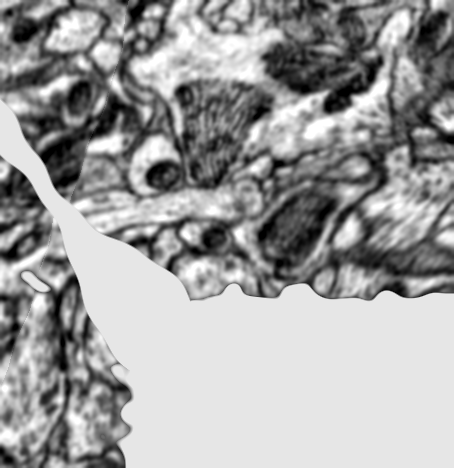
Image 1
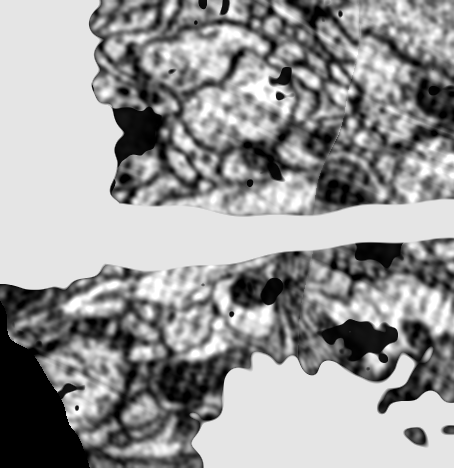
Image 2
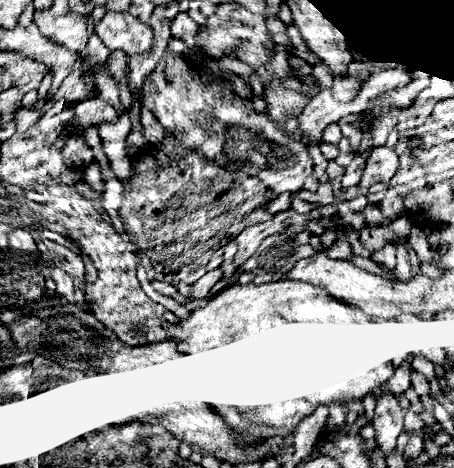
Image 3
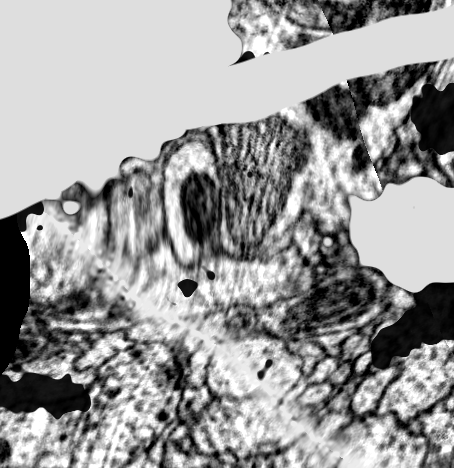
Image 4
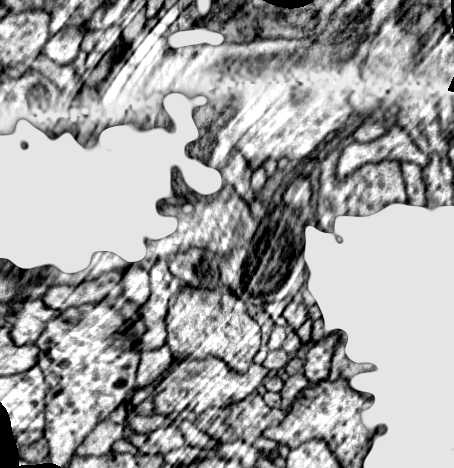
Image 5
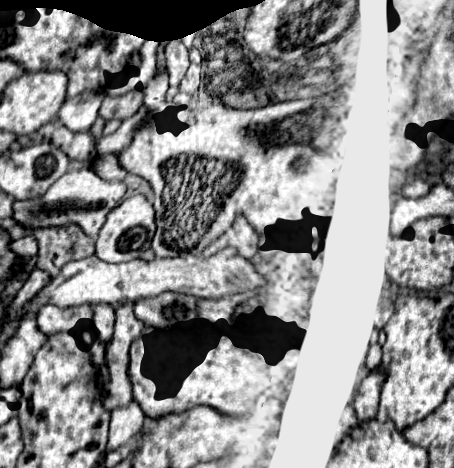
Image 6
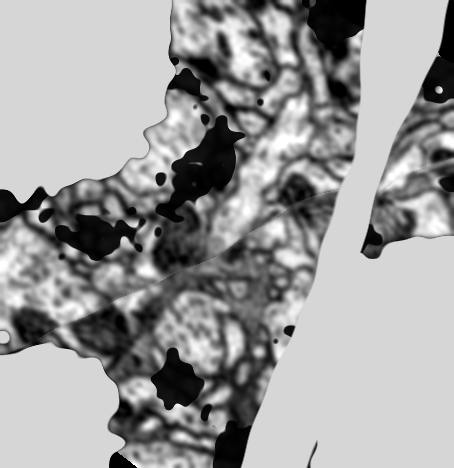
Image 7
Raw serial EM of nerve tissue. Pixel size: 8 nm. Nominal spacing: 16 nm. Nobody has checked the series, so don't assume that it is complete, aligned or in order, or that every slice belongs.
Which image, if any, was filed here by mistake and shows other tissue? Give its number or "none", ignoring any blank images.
3

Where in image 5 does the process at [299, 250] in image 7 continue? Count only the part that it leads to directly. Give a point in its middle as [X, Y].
[236, 172]

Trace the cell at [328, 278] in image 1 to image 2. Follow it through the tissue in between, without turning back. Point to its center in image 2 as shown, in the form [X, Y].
[368, 138]

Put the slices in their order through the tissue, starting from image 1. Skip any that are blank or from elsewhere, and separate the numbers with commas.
1, 2, 4, 5, 6, 7

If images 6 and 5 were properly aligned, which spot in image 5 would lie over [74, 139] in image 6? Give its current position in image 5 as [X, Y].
[61, 71]

